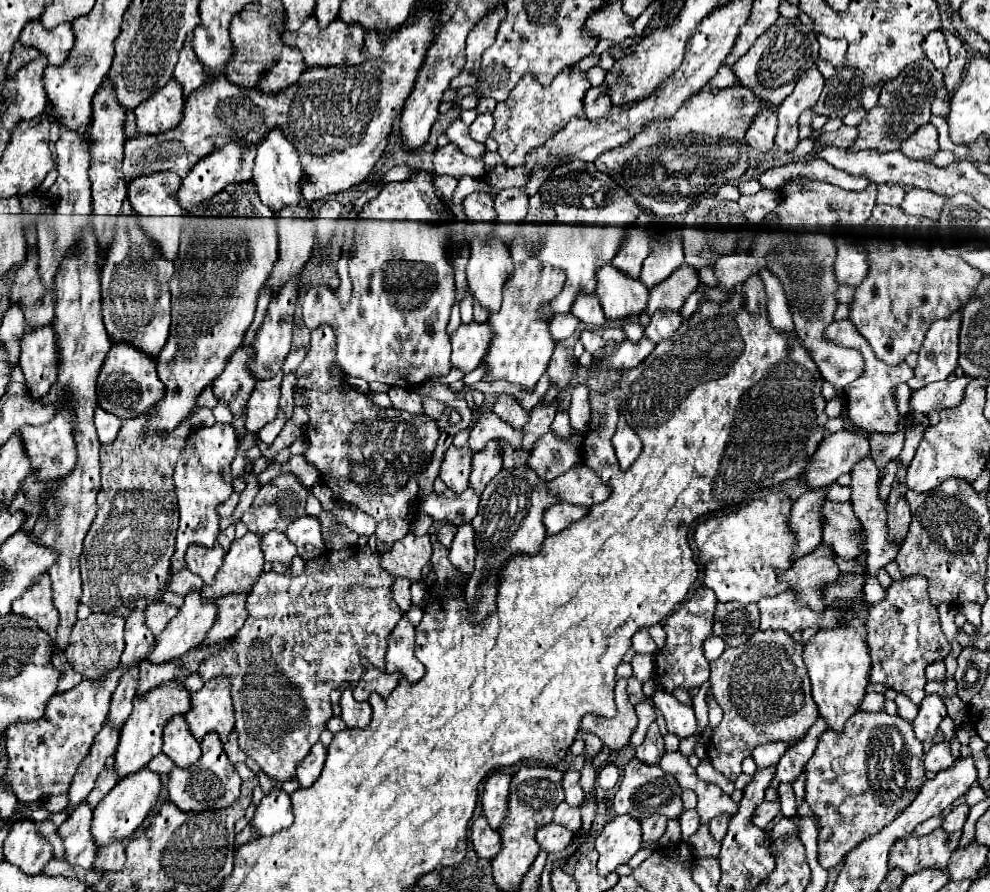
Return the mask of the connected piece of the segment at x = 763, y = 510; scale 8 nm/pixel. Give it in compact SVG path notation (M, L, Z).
M775 492L761 500L753 500L733 514L711 516L697 526L695 544L699 548L699 558L705 564L705 586L717 594L719 602L737 600L749 604L763 596L777 596L787 590L777 574L793 564L797 536L793 536L793 530L789 528L791 506L793 502L785 492Z

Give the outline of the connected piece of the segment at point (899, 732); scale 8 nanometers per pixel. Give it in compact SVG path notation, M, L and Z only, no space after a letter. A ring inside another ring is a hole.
M885 710L881 712L857 712L847 720L843 734L825 730L819 736L813 758L807 762L807 782L805 782L805 800L819 818L819 864L829 870L841 862L841 858L851 852L865 838L877 834L883 826L899 816L911 800L915 800L919 786L925 782L923 768L923 746L915 738L911 722L901 716L891 716Z

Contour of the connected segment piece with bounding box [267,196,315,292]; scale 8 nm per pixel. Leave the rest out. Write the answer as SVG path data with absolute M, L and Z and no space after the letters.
M301 196L301 204L297 204L297 208L281 208L279 216L279 260L267 280L267 286L273 292L277 292L277 288L281 288L293 274L303 270L303 264L309 260L315 246L313 220L297 220L313 218L311 204L305 196Z

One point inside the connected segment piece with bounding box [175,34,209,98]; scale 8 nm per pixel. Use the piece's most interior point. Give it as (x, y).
(188, 71)

